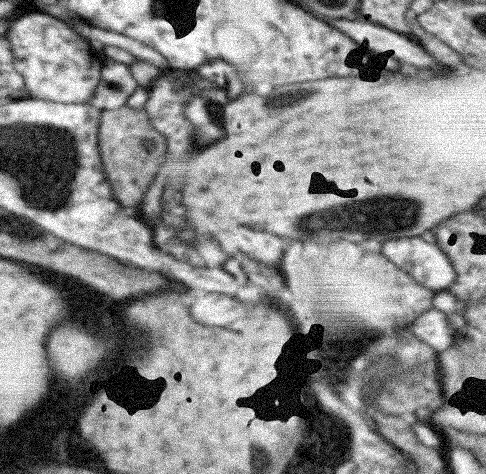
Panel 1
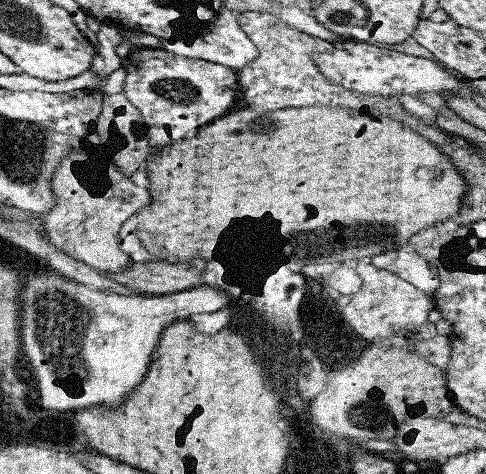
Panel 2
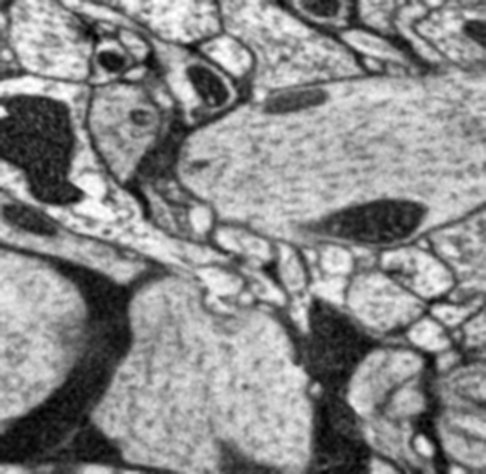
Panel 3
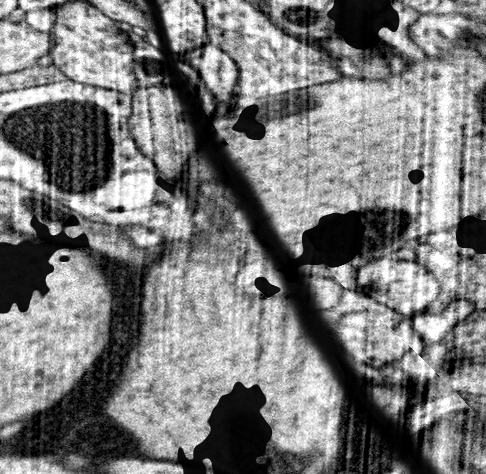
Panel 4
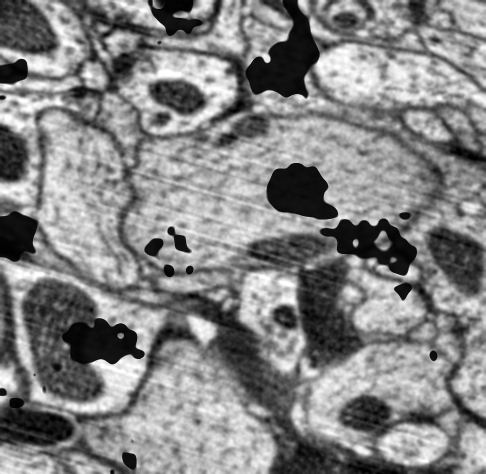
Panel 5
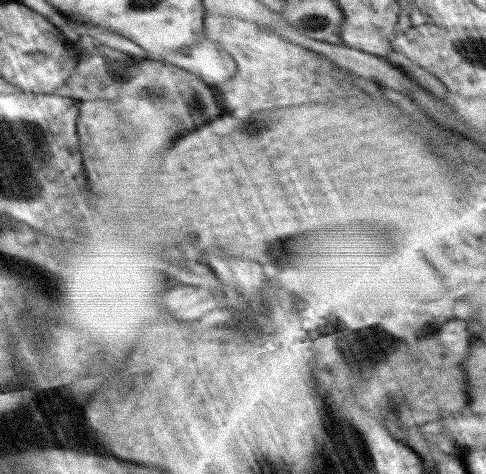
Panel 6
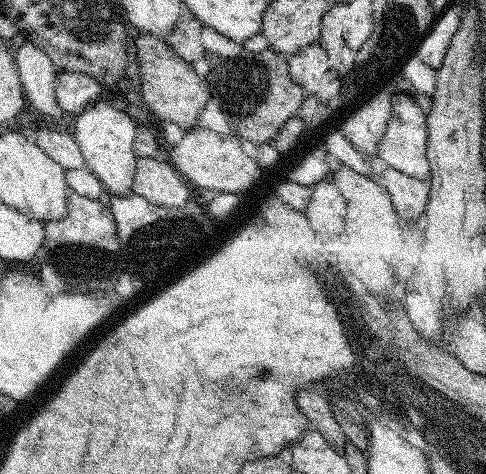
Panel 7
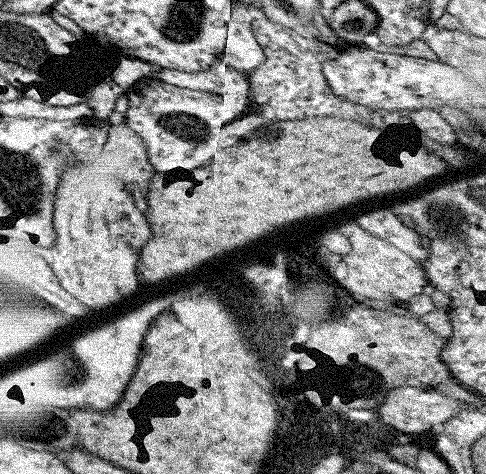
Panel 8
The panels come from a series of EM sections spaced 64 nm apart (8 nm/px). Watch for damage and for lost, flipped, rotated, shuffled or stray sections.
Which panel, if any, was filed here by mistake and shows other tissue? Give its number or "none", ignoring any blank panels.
7

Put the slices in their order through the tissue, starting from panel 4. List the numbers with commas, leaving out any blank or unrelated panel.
4, 3, 1, 6, 2, 8, 5

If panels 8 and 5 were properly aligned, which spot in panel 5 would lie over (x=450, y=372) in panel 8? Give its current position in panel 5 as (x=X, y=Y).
(x=456, y=402)

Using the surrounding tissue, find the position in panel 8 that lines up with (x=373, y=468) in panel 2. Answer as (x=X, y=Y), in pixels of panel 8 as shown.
(x=366, y=437)

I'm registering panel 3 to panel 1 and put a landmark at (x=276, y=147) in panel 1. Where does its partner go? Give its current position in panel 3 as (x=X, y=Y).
(x=269, y=154)

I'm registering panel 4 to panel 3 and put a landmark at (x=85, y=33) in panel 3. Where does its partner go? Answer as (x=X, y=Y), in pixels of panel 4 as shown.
(x=120, y=41)

